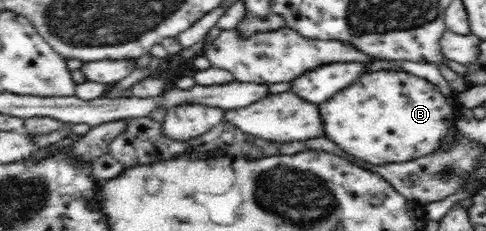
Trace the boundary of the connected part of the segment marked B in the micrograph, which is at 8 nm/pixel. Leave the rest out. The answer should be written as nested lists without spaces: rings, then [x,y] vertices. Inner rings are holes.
[[[374,71],[366,73],[350,87],[334,94],[327,102],[318,105],[324,127],[324,136],[349,156],[362,159],[372,165],[399,163],[433,154],[439,151],[446,132],[454,127],[457,109],[449,109],[448,98],[424,78],[405,71]]]

